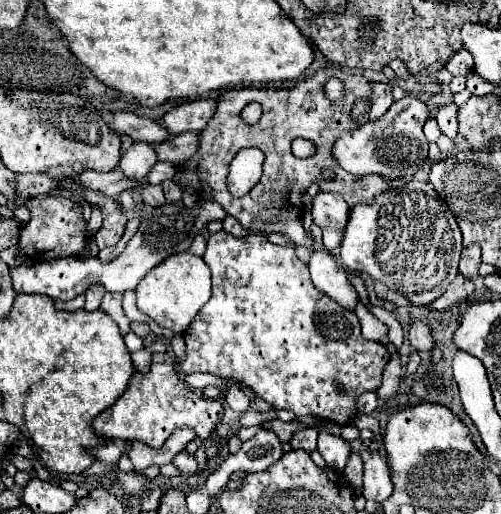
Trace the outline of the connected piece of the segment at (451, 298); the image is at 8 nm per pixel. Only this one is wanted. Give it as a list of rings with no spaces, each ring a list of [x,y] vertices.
[[[458,274],[456,280],[448,286],[448,290],[446,290],[438,300],[434,300],[434,302],[430,304],[430,308],[434,308],[434,310],[448,308],[448,306],[452,306],[452,304],[456,304],[456,302],[462,302],[462,300],[470,298],[472,292],[474,292],[474,284],[468,282],[462,274]]]

